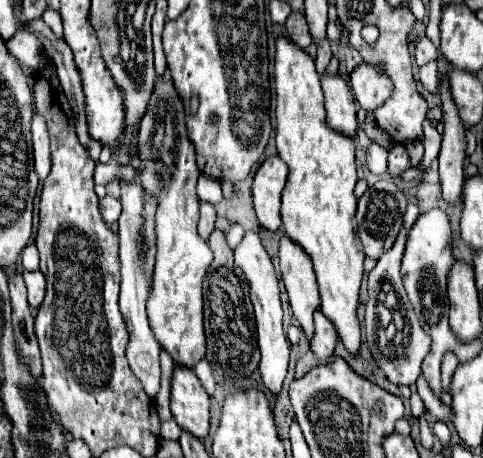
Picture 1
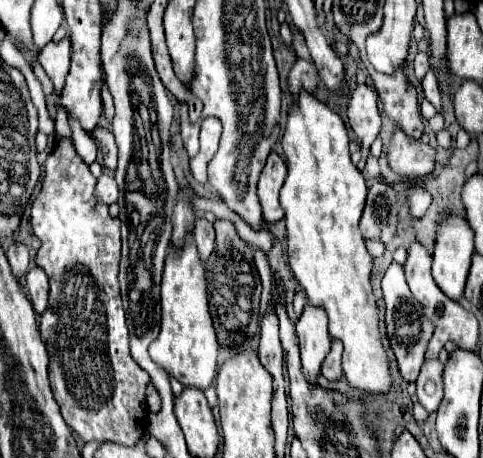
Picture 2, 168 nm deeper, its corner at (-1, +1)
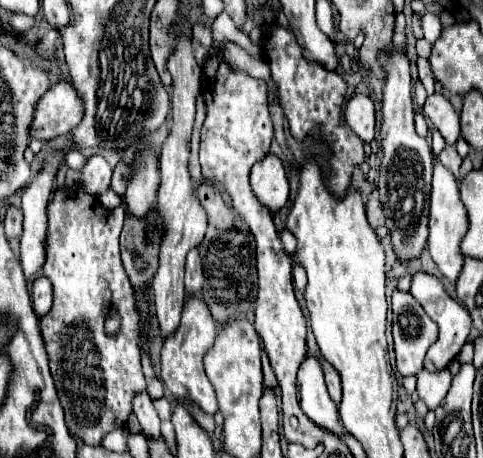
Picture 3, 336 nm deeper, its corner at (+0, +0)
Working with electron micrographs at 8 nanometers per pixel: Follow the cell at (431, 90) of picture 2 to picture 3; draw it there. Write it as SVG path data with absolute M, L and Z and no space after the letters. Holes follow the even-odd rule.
M434 92L424 102L424 114L432 120L434 128L442 134L446 144L456 144L460 138L460 116L440 92Z

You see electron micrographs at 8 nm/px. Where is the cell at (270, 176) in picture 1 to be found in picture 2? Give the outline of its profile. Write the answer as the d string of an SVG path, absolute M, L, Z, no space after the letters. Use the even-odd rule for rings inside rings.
M273 151L261 171L259 185L257 185L257 195L263 207L263 219L267 223L277 223L285 215L279 205L279 189L285 181L285 175L287 175L285 161Z

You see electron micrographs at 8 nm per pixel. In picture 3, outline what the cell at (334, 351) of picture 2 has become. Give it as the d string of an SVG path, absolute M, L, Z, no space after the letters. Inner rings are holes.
M322 362L322 370L324 370L324 382L328 388L330 398L338 404L340 396L342 396L342 386L340 386L340 376L336 370L332 370L332 366L328 362Z

